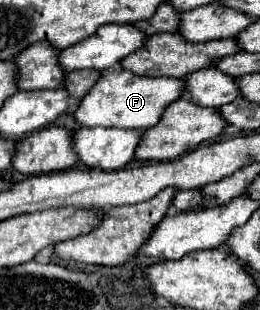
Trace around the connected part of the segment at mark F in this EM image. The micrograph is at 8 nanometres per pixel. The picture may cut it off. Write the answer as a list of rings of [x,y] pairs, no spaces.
[[[105,70],[97,84],[81,98],[73,118],[81,126],[105,126],[105,128],[135,128],[145,130],[159,122],[167,104],[181,96],[183,82],[177,78],[145,78],[127,70]]]

